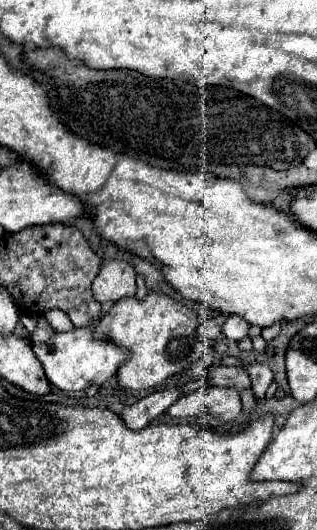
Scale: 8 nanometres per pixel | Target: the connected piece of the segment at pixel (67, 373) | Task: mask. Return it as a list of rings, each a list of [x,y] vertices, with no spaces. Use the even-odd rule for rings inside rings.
[[[87,324],[83,328],[73,328],[71,332],[55,332],[49,342],[34,343],[33,351],[37,354],[39,362],[45,368],[45,374],[51,384],[61,390],[85,390],[89,386],[103,386],[109,378],[113,378],[119,366],[129,358],[127,348],[117,346],[111,340],[95,338],[97,324]]]

